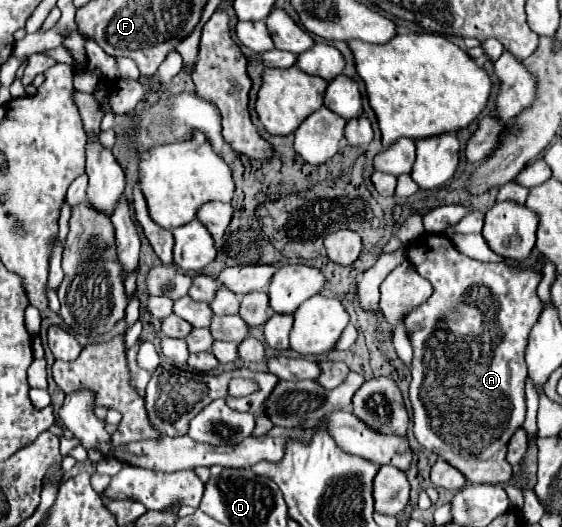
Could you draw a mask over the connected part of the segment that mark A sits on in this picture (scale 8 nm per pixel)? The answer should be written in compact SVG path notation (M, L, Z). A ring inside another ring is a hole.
M422 234L418 240L414 240L412 244L408 244L406 248L406 260L416 268L416 272L426 278L434 292L432 296L420 304L416 310L412 310L410 314L406 314L406 318L402 320L408 336L410 336L410 342L412 342L412 348L414 348L414 436L416 440L436 452L438 456L446 458L448 464L452 464L454 468L458 468L470 484L506 484L512 476L512 466L508 464L506 460L506 444L508 440L512 438L512 434L522 426L524 422L524 416L526 416L526 394L524 394L524 384L526 384L526 364L524 364L524 348L528 344L528 334L530 334L530 328L538 322L538 316L540 316L540 310L544 308L540 298L536 296L536 288L542 280L542 272L534 270L534 268L522 268L522 266L508 266L504 262L500 264L488 264L488 262L478 262L478 260L472 260L468 256L464 256L462 252L458 252L458 248L454 248L452 240L444 234Z

